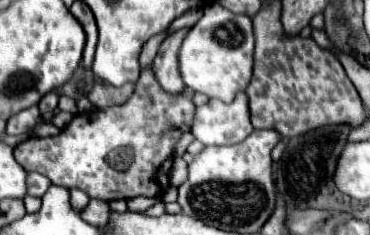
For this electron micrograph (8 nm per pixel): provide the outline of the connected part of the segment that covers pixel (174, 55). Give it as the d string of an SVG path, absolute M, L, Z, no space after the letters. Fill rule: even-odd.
M188 28L172 32L160 44L160 50L154 58L154 74L156 74L158 82L162 84L162 88L172 92L172 94L178 94L184 88L182 76L178 70L178 50L180 50L180 44L182 44L186 34L188 34Z

